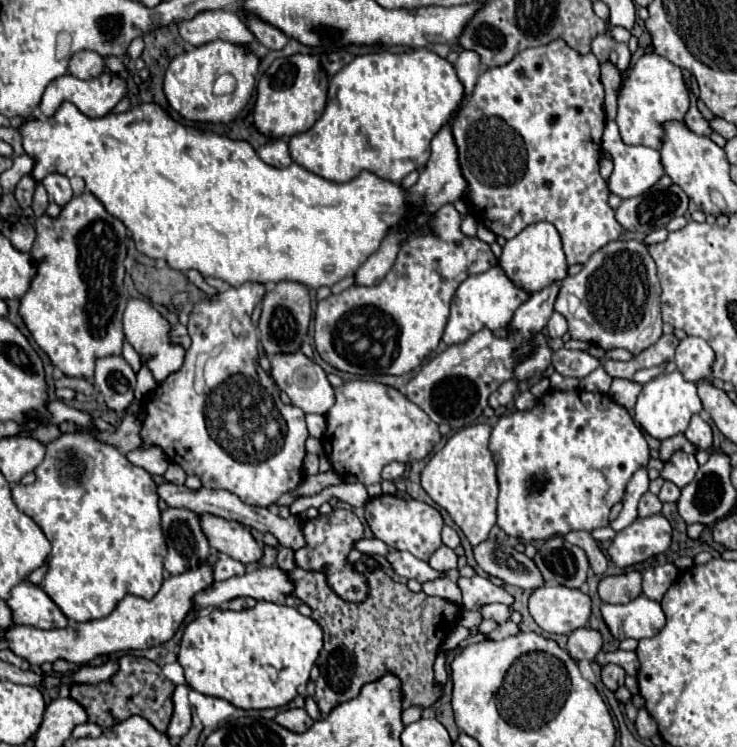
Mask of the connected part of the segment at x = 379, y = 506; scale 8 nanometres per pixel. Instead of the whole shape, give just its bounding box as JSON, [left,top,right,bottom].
[365,495,443,561]

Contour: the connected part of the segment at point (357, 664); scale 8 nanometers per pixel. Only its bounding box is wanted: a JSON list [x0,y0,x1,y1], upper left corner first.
[287,563,461,717]

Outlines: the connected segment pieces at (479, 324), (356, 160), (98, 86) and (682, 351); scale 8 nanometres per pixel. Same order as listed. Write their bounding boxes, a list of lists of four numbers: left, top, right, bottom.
[[443,267,527,345],[289,49,461,183],[39,71,127,117],[665,337,715,383]]

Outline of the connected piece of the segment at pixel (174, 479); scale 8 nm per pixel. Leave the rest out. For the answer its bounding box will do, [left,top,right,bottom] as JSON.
[165,463,187,485]

